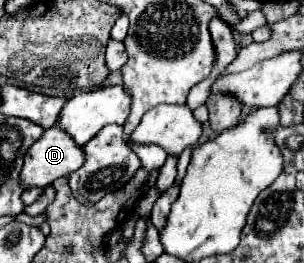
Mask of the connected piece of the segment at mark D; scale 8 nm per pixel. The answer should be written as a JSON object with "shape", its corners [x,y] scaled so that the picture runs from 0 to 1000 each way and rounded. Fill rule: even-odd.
{"shape":[[[191,475],[151,490],[138,521],[92,567],[79,635],[66,650],[66,696],[79,719],[158,711],[197,673],[224,673],[237,650],[276,627],[276,567],[237,536],[237,513],[211,506]]]}

